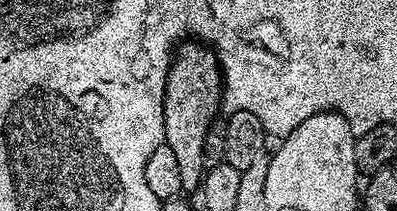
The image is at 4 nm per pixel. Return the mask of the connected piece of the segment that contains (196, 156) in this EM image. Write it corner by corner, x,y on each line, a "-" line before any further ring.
189,42
173,53
164,90
164,143
172,150
182,175
183,189
197,189
204,175
204,138
215,123
222,103
222,70
213,48
201,42

